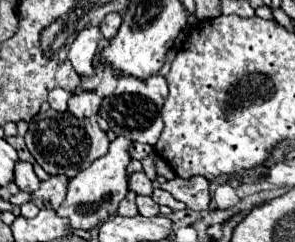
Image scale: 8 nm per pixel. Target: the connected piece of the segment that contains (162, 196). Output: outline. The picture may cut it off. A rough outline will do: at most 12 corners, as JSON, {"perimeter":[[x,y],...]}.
{"perimeter":[[155,188],[151,196],[157,204],[171,210],[183,210],[183,202],[175,200],[163,188]]}

